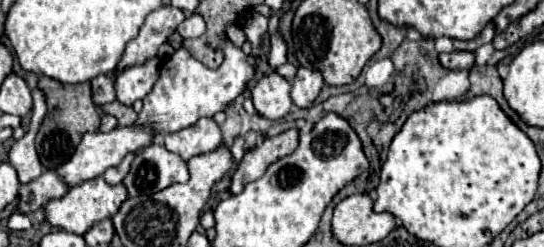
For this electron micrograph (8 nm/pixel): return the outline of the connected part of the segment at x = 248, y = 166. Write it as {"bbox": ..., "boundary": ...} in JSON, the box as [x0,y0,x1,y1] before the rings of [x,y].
{"bbox":[230,129,298,195],"boundary":[[[288,129],[280,135],[266,137],[262,145],[248,149],[230,179],[230,193],[234,195],[240,193],[246,187],[246,183],[262,177],[270,163],[290,155],[296,147],[298,147],[298,129]]]}

